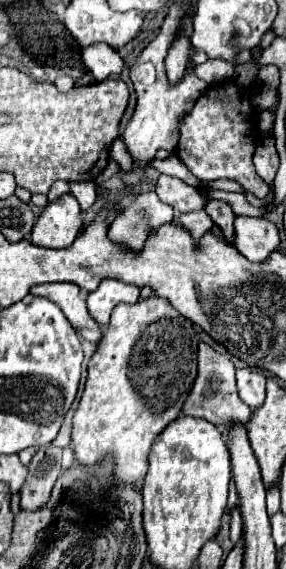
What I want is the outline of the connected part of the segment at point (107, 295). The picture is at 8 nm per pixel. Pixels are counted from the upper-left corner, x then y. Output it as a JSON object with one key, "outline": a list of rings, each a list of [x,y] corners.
{"outline":[[[106,278],[100,282],[96,292],[88,294],[88,312],[100,324],[106,326],[110,320],[110,312],[116,304],[138,302],[140,288],[134,284],[126,284],[114,278]]]}

